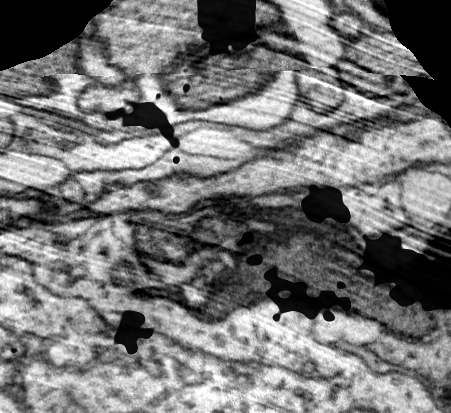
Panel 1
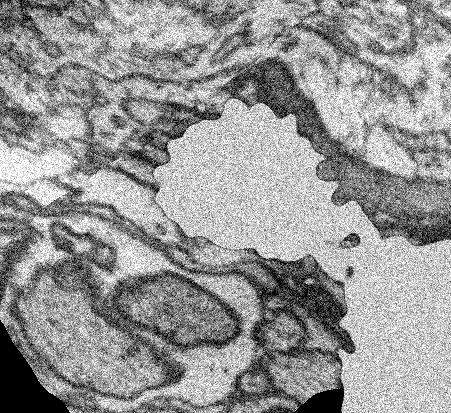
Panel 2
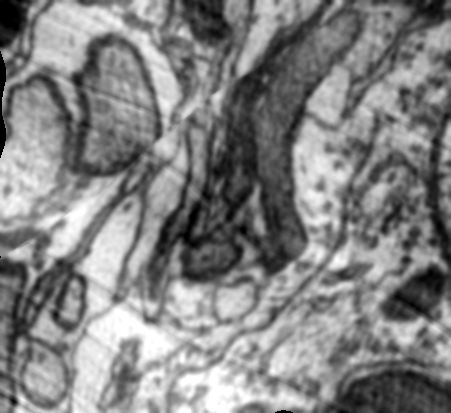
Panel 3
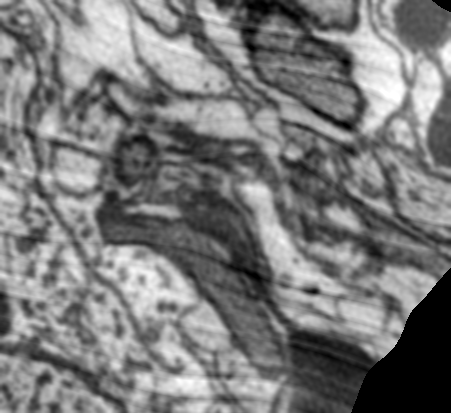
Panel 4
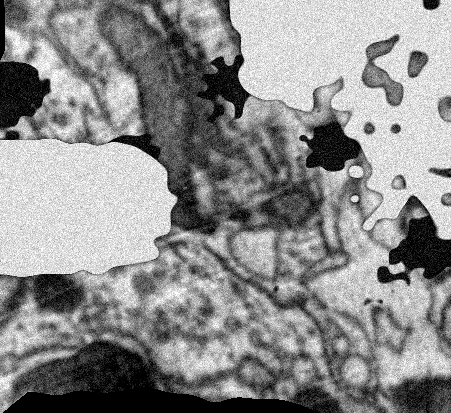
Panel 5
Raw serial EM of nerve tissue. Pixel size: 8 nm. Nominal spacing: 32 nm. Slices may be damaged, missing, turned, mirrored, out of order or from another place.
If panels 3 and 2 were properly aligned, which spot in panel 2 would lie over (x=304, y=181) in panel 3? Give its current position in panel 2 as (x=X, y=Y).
(x=323, y=101)

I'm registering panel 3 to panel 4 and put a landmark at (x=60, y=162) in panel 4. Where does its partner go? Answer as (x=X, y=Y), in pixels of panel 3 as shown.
(x=231, y=316)

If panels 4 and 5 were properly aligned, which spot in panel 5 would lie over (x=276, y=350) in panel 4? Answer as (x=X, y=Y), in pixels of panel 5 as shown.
(x=123, y=12)

